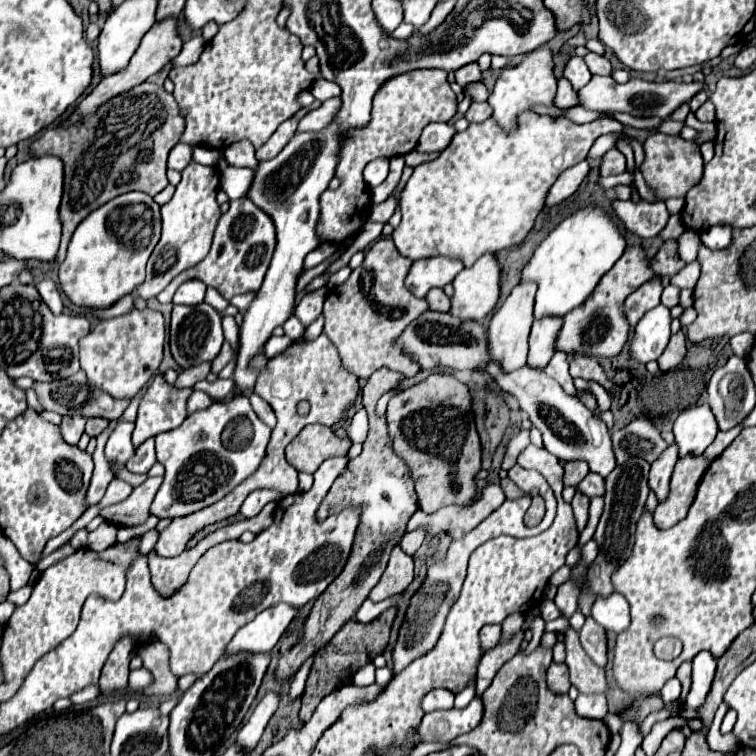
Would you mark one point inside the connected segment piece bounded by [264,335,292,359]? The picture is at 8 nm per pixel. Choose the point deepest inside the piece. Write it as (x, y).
(274, 346)

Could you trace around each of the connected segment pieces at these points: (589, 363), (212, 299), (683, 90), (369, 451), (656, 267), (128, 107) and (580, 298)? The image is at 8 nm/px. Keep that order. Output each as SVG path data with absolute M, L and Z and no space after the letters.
M577 356L571 362L569 374L571 374L571 378L583 378L583 380L593 380L593 382L601 384L609 392L609 396L613 398L613 382L605 376L603 368L597 364L595 358L591 358L591 356Z
M207 288L205 302L207 302L209 306L215 306L215 310L219 310L219 312L223 312L223 310L229 306L229 302L227 302L217 290L213 290L213 288Z
M593 76L591 82L579 90L581 106L599 112L627 112L631 116L659 116L669 118L681 104L689 102L705 84L683 84L683 82L647 82L641 78L631 78L625 84L615 84L611 76Z
M381 368L367 380L367 384L363 388L363 406L367 408L369 422L371 422L369 436L363 444L363 452L355 460L351 460L345 474L335 480L335 484L331 486L331 490L327 492L327 496L323 498L321 508L319 508L319 514L323 514L325 510L327 510L327 514L335 514L335 512L341 512L345 506L361 506L363 508L361 524L357 528L355 544L353 544L347 566L329 584L329 588L317 598L317 602L305 622L303 640L297 646L293 646L285 656L281 656L279 670L277 670L277 678L281 678L281 680L287 680L289 676L293 676L293 672L297 672L297 668L307 658L311 658L321 646L325 646L333 638L333 634L347 620L351 620L355 616L357 608L365 602L365 598L369 596L373 586L383 576L391 550L401 542L401 538L407 530L407 522L409 522L411 514L415 514L415 510L417 510L417 494L415 494L413 478L407 470L407 464L393 452L385 416L377 416L377 412L375 412L377 400L385 392L397 388L401 378L403 378L403 374Z
M665 240L657 256L651 260L651 270L657 278L675 276L683 268L681 258L677 258L677 240Z
M143 82L139 86L133 86L131 90L117 94L115 98L107 100L103 106L99 106L95 110L95 114L83 116L79 124L73 126L53 126L47 128L31 146L31 156L43 156L43 154L51 154L51 156L59 156L63 158L63 172L65 172L65 188L63 188L63 200L61 200L61 224L63 224L63 238L61 238L61 248L57 254L57 260L51 264L59 264L65 258L67 252L67 244L77 228L77 224L89 216L93 210L97 210L99 206L103 206L105 202L113 200L119 194L131 192L131 190L139 190L145 192L149 196L159 194L167 184L167 156L171 152L171 146L175 146L181 140L183 134L183 118L179 112L179 106L173 98L173 94L169 94L163 86L155 84L155 82Z
M583 206L567 216L535 250L529 264L523 268L521 280L537 282L535 318L563 316L581 306L605 272L621 258L627 240L611 216L599 206Z

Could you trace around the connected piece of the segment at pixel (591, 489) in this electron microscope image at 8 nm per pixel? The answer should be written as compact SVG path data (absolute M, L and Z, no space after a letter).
M589 472L589 474L581 480L581 484L579 484L577 488L579 488L583 494L587 494L589 498L593 498L593 496L603 496L603 494L605 494L605 480L603 480L601 476Z

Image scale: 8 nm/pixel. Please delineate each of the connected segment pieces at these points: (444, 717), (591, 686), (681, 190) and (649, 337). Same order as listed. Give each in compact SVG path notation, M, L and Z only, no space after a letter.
M474 697L467 707L449 710L436 710L423 716L419 726L421 742L451 742L453 738L471 732L479 726L483 716L483 703L480 698Z
M569 628L565 634L565 646L567 646L565 664L569 666L571 684L581 694L607 694L609 684L607 684L605 670L595 666L595 662L591 662L591 658L581 648L579 636L573 628Z
M653 132L645 144L645 162L641 166L641 174L649 188L657 190L661 200L673 198L673 196L685 196L703 176L703 158L699 152L699 146L693 142L687 142L679 136L667 136Z
M659 304L657 308L649 310L635 326L635 340L631 344L633 358L637 358L643 364L657 360L669 342L669 326L671 314L665 306Z

